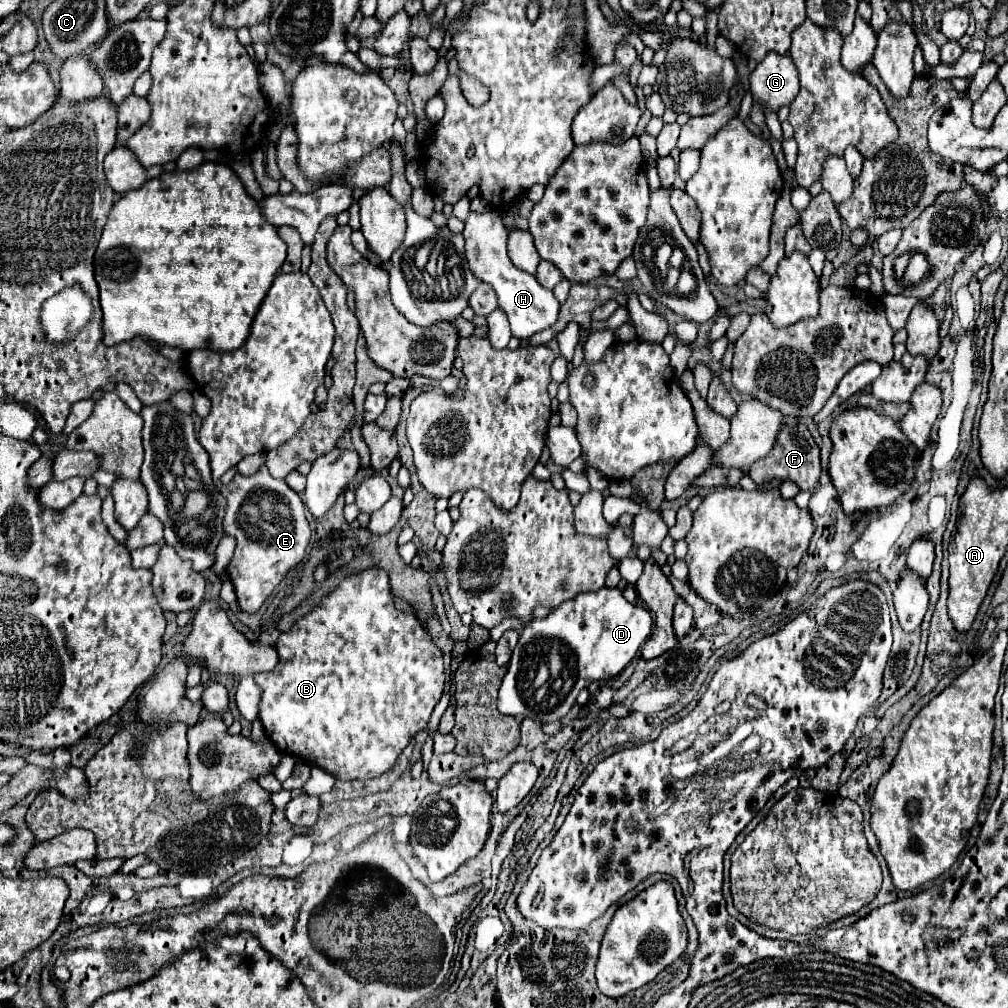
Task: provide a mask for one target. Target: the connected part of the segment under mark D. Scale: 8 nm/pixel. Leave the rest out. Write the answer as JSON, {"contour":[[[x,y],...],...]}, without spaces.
{"contour":[[[602,588],[594,594],[578,594],[572,600],[562,602],[546,618],[536,620],[522,630],[498,694],[498,710],[518,720],[532,718],[536,724],[562,720],[576,702],[578,692],[588,688],[592,682],[616,678],[636,656],[640,646],[648,640],[650,632],[652,632],[650,612],[640,604],[630,604],[622,596],[620,588]]]}

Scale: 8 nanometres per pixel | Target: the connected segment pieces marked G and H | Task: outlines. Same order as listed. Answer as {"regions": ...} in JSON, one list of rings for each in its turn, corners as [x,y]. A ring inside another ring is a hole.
{"regions":[[[[766,54],[750,74],[750,94],[772,112],[788,106],[798,94],[798,70],[788,54]]],[[[470,210],[462,234],[466,238],[466,258],[470,262],[470,268],[474,274],[478,274],[478,278],[482,278],[482,282],[488,282],[496,290],[498,304],[508,314],[512,334],[520,340],[530,340],[530,336],[552,328],[558,320],[560,304],[550,290],[538,284],[534,276],[522,272],[512,264],[506,252],[506,228],[498,214],[478,214]]]]}

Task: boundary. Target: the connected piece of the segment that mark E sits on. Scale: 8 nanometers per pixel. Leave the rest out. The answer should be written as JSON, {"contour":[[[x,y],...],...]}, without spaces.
{"contour":[[[266,466],[254,476],[236,478],[220,486],[220,494],[226,500],[224,508],[224,532],[236,538],[236,550],[226,574],[236,590],[240,610],[252,614],[258,612],[274,588],[306,558],[310,542],[310,524],[306,520],[306,506],[300,496],[284,482],[270,478]]]}

